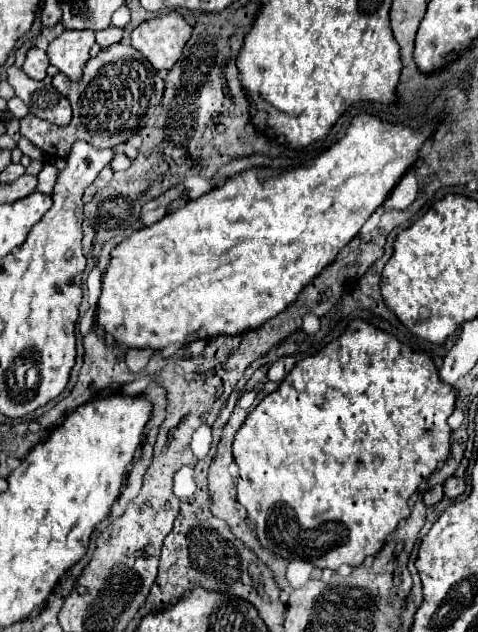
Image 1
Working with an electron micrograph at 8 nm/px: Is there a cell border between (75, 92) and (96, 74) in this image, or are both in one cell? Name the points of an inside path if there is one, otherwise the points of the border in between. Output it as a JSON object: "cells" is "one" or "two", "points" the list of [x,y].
{"cells":"one","points":[[85,81]]}

